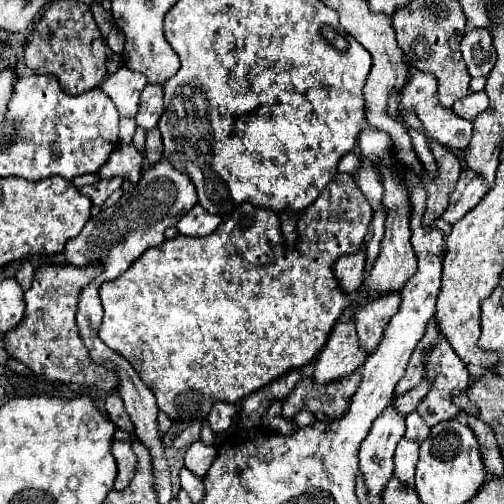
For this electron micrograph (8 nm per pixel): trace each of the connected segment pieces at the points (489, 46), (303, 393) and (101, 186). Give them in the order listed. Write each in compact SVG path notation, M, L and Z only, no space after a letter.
M488 29L466 31L460 51L472 77L486 77L496 63L496 49Z
M352 373L342 381L328 383L322 387L316 385L310 377L302 377L294 387L294 391L282 401L282 415L286 419L292 419L298 411L310 409L340 419L348 411L350 399L356 393L358 385L360 385L360 373Z
M114 177L114 179L108 179L108 181L106 179L96 181L96 183L88 185L88 187L82 187L80 191L84 195L88 195L96 207L100 207L112 195L112 191L116 191L120 187L122 187L122 177Z

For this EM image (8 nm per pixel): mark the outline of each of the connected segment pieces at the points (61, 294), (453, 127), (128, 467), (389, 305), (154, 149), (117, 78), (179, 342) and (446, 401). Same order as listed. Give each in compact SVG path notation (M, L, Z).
M40 265L34 273L32 287L24 293L24 303L26 303L24 319L20 321L20 325L12 333L4 335L4 347L6 347L8 355L14 357L16 361L24 363L36 377L46 377L52 381L64 381L64 383L74 383L74 385L84 385L84 387L98 387L104 391L116 389L118 377L112 371L98 367L90 359L90 355L88 355L88 351L78 335L78 327L76 327L76 319L74 319L78 291L86 283L90 283L98 273L100 273L100 269L96 269L96 267L80 269L80 267L72 267L72 265Z
M408 65L408 81L400 91L400 105L408 111L414 111L416 117L422 123L422 129L438 143L446 145L446 147L454 147L454 149L466 149L470 145L470 137L472 137L472 121L466 121L458 115L454 115L450 109L442 107L438 101L438 81L434 75L426 73L426 71L418 71L416 67Z
M120 439L112 441L112 455L116 457L116 463L118 463L118 477L116 477L114 489L122 491L122 489L126 489L130 485L130 481L134 477L136 455L134 455L130 443L128 441L120 441Z
M390 293L358 309L356 331L360 345L366 349L368 355L370 351L374 351L374 347L378 347L378 341L382 341L382 331L386 323L390 323L394 311L398 311L398 305L400 305L400 295Z
M150 129L146 135L146 159L150 165L156 165L162 159L162 139L160 139L160 131L158 129Z
M124 65L108 75L104 83L100 83L100 89L114 101L120 117L136 117L142 89L146 87L146 77L142 73L128 71Z
M338 173L338 179L330 181L330 187L326 187L320 197L312 203L310 207L312 211L316 211L320 215L320 223L316 227L320 227L320 233L316 227L312 227L310 223L306 223L306 219L300 219L300 223L304 227L300 227L300 241L294 249L286 249L282 245L282 233L280 233L280 221L278 219L272 219L272 211L268 209L258 209L250 203L242 203L236 213L230 217L230 229L226 225L226 221L218 227L218 231L210 233L208 237L184 237L184 235L178 235L174 239L166 239L162 245L158 247L152 247L152 249L146 249L132 265L128 271L124 271L118 279L114 281L106 281L102 283L102 287L98 289L98 295L102 299L102 307L104 307L104 319L102 319L102 325L100 325L100 339L104 345L108 345L110 349L114 349L116 353L120 353L122 357L126 357L132 367L136 369L136 373L140 375L140 379L146 383L146 387L154 393L156 397L156 403L158 403L158 409L162 413L166 413L172 421L176 423L190 423L190 421L196 421L196 419L204 419L212 405L216 401L224 401L224 403L236 403L238 399L258 391L260 387L264 387L266 383L274 381L274 377L280 377L282 373L290 371L290 369L296 369L296 367L302 367L302 365L308 365L316 353L324 347L336 319L342 315L342 311L350 305L348 301L348 295L344 295L340 289L338 289L338 283L336 283L336 277L334 277L334 263L342 257L342 255L350 255L354 251L360 251L360 247L364 245L364 239L366 235L370 233L370 227L372 227L372 219L374 219L374 209L372 205L366 201L366 197L362 195L360 187L356 185L356 179L348 173Z
M440 339L438 345L426 349L424 353L424 379L430 379L430 391L426 393L426 399L422 399L422 403L418 405L418 415L426 421L428 427L432 427L434 423L446 421L446 419L454 419L460 409L452 403L452 395L462 393L468 387L470 381L470 373L466 371L464 363L460 361L460 357L454 353L454 349L450 347L450 343L446 339Z

